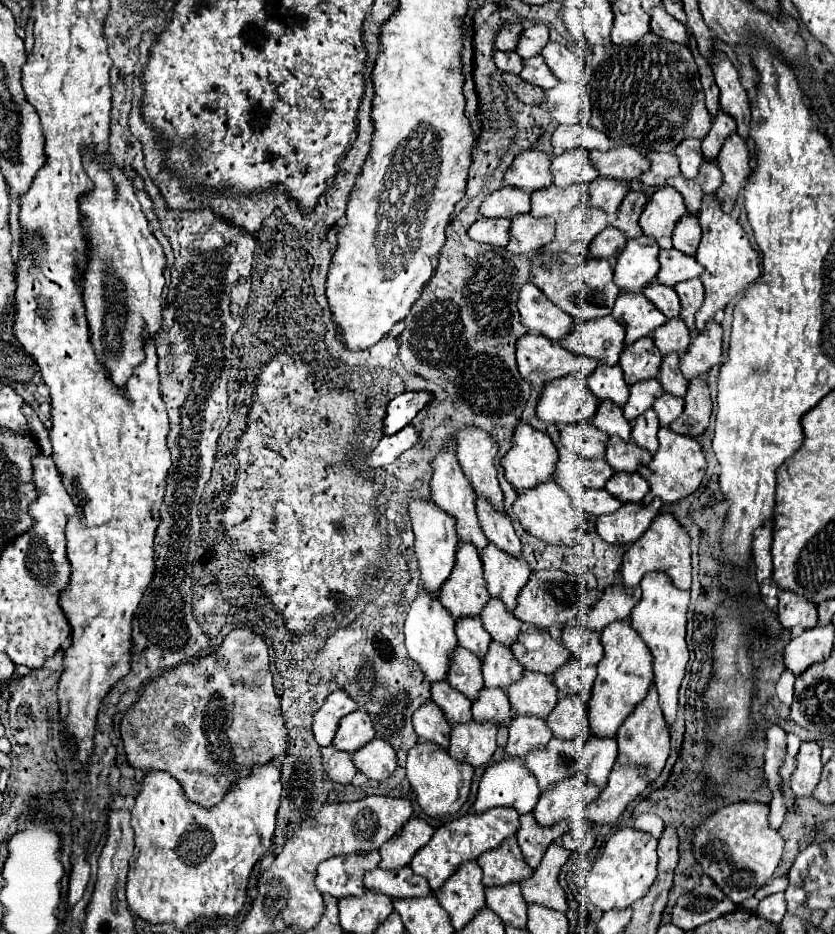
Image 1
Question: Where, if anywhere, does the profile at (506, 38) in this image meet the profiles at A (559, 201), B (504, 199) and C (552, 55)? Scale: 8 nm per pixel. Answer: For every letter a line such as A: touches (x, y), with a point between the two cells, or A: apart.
A: apart
B: apart
C: apart

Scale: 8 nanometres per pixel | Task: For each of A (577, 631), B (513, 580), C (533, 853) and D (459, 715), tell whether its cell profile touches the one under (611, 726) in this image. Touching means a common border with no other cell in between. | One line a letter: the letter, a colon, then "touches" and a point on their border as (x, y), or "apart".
A: touches (603, 649)
B: apart
C: apart
D: apart

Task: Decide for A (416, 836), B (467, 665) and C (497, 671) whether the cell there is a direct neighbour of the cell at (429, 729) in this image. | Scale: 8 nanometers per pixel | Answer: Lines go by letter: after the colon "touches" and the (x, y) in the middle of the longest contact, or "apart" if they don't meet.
A: apart
B: apart
C: apart

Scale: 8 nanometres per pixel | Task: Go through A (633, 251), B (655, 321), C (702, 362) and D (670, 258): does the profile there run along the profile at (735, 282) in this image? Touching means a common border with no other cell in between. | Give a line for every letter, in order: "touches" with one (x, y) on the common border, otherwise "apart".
A: apart
B: apart
C: touches (705, 325)
D: touches (700, 265)

